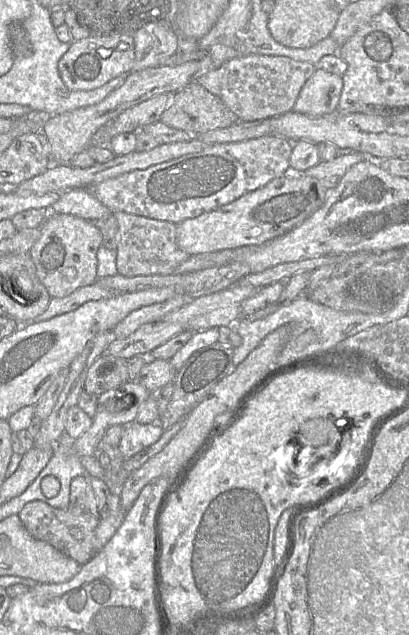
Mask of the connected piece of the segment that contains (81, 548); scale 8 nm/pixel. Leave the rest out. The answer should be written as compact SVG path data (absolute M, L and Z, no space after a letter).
M78 476L70 484L70 503L66 509L58 509L37 500L31 501L18 514L28 533L46 542L74 559L80 565L87 563L95 554L95 531L100 522L97 500L89 478Z

